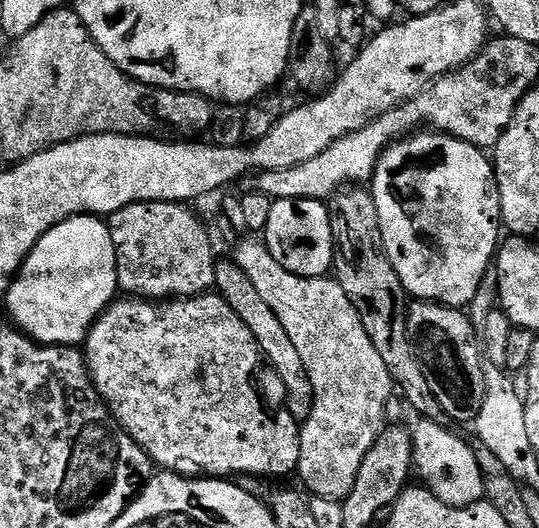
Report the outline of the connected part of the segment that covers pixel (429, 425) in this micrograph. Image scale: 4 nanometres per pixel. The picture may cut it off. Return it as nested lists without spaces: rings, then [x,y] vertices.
[[[419,419],[418,425],[412,428],[414,442],[414,468],[422,475],[421,483],[430,489],[440,502],[453,508],[467,508],[473,504],[483,503],[486,491],[484,478],[480,474],[478,453],[469,448],[460,437],[445,424],[431,420]]]

